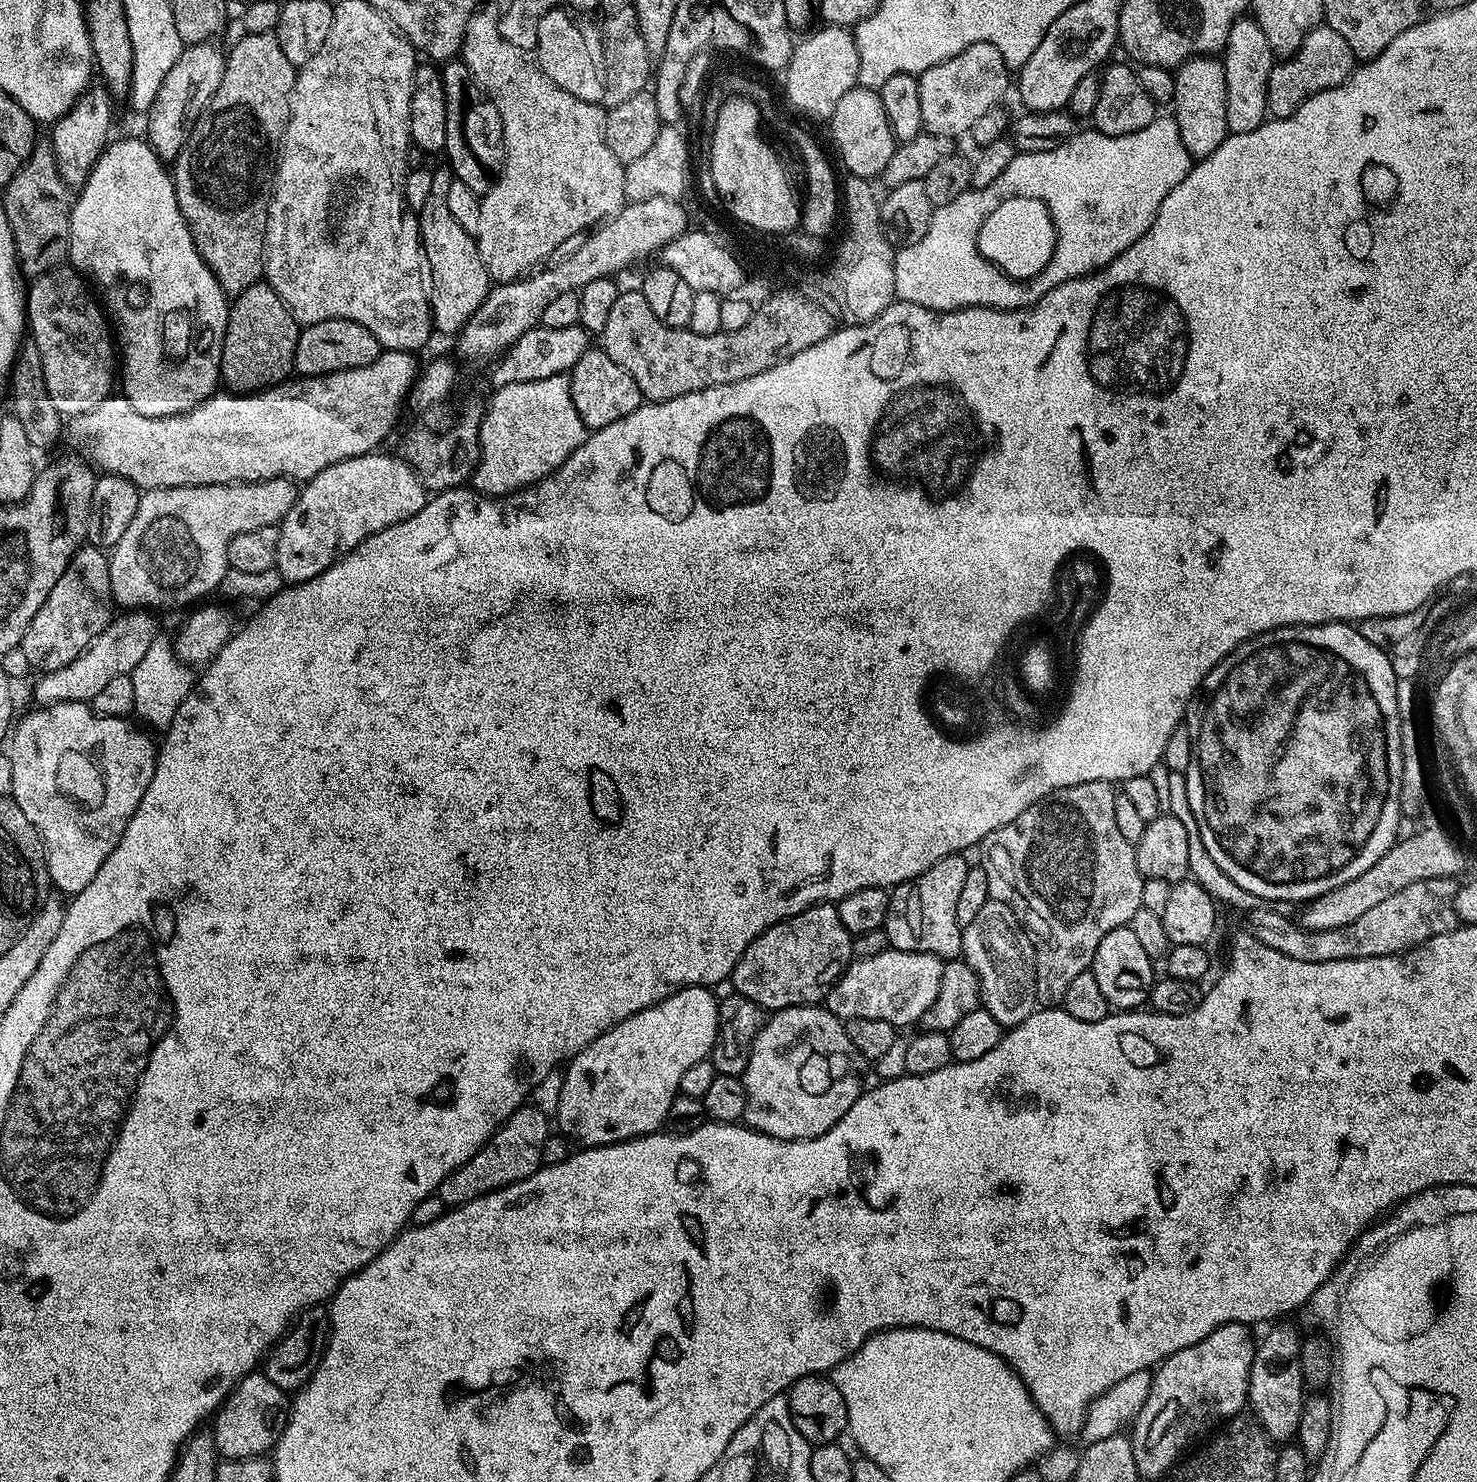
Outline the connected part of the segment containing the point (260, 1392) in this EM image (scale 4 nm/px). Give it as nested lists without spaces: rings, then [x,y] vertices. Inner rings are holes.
[[[257,1370],[243,1376],[224,1403],[216,1409],[211,1421],[210,1431],[217,1453],[224,1460],[248,1460],[252,1456],[271,1453],[288,1422],[289,1411],[289,1397],[281,1388],[274,1386],[274,1382],[266,1379],[263,1371]]]

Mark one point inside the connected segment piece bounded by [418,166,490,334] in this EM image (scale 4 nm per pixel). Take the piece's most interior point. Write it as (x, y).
(459, 281)

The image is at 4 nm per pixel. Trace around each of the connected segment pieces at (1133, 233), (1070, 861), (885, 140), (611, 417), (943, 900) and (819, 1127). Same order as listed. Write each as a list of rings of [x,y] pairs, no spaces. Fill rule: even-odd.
[[[1164,114],[1157,115],[1150,126],[1142,126],[1142,130],[1134,130],[1130,134],[1107,136],[1095,130],[1080,130],[1054,150],[1019,153],[1010,166],[1006,166],[1006,170],[1002,170],[1002,174],[990,182],[990,186],[971,187],[967,192],[958,194],[954,202],[946,202],[946,206],[935,209],[930,226],[919,242],[903,245],[895,253],[895,299],[906,304],[926,306],[935,312],[953,312],[959,308],[1001,308],[1013,312],[1015,308],[1034,306],[1034,302],[1050,294],[1054,286],[1062,286],[1062,282],[1098,272],[1118,258],[1118,254],[1134,246],[1134,242],[1138,242],[1146,230],[1150,230],[1158,214],[1158,206],[1162,206],[1162,198],[1166,198],[1166,194],[1170,194],[1170,190],[1174,190],[1174,186],[1186,178],[1193,163],[1193,156],[1186,146],[1182,146],[1175,119]],[[1015,196],[1040,199],[1049,211],[1056,231],[1053,256],[1037,276],[1028,280],[1007,276],[979,252],[977,244],[980,224],[1001,202]]]
[[[1095,780],[1094,782],[1082,782],[1078,786],[1069,788],[1057,788],[1049,796],[1043,796],[1034,806],[1022,810],[1014,822],[1006,822],[998,830],[991,832],[978,845],[980,852],[979,867],[986,870],[986,882],[988,883],[988,894],[991,899],[1006,902],[1016,911],[1016,919],[1034,937],[1034,955],[1036,957],[1036,1002],[1040,1006],[1060,1006],[1066,998],[1066,989],[1070,986],[1077,974],[1089,971],[1092,967],[1094,950],[1098,950],[1098,942],[1110,934],[1110,930],[1131,925],[1134,914],[1141,908],[1142,890],[1145,878],[1140,875],[1136,865],[1136,850],[1134,845],[1122,838],[1118,830],[1118,822],[1114,819],[1114,802],[1118,795],[1117,789],[1106,780]]]
[[[857,86],[842,94],[838,106],[834,106],[830,124],[836,152],[851,175],[875,178],[874,176],[879,177],[888,169],[898,141],[890,130],[890,118],[886,118],[886,106],[882,106],[882,98],[877,89]]]
[[[592,346],[578,358],[570,373],[570,394],[574,398],[574,410],[578,410],[578,418],[582,418],[585,429],[595,430],[602,426],[610,426],[610,422],[618,422],[618,418],[626,418],[634,410],[638,410],[642,397],[638,390],[638,382],[605,354],[603,347]]]
[[[953,854],[935,860],[926,871],[918,874],[913,880],[903,880],[891,889],[888,913],[883,926],[891,947],[903,952],[934,954],[945,962],[961,955],[962,925],[956,917],[956,903],[970,867],[969,861],[964,859],[963,855]]]
[[[803,1004],[802,1006],[781,1008],[773,1011],[765,1019],[764,1025],[758,1030],[758,1034],[754,1038],[748,1065],[742,1077],[744,1089],[746,1090],[746,1110],[744,1111],[743,1123],[747,1127],[753,1128],[756,1132],[773,1136],[779,1140],[809,1140],[810,1138],[818,1138],[822,1134],[826,1134],[826,1130],[830,1130],[830,1126],[837,1124],[842,1118],[842,1114],[846,1114],[846,1110],[850,1110],[850,1106],[854,1106],[854,1102],[860,1096],[860,1093],[865,1091],[864,1067],[866,1067],[865,1058],[855,1049],[854,1044],[847,1036],[845,1021],[838,1019],[833,1012],[828,1011],[827,1007]]]

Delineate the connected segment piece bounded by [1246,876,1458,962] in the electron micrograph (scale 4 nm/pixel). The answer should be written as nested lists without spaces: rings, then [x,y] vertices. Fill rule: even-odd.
[[[1451,876],[1442,878],[1426,878],[1415,880],[1406,890],[1398,890],[1398,894],[1390,894],[1386,902],[1378,902],[1371,910],[1366,910],[1362,918],[1354,918],[1341,928],[1334,930],[1322,930],[1321,932],[1310,932],[1300,927],[1295,919],[1287,920],[1280,912],[1271,912],[1271,907],[1257,906],[1247,913],[1247,931],[1258,944],[1265,944],[1290,958],[1298,958],[1302,962],[1334,962],[1335,960],[1349,960],[1350,958],[1374,958],[1375,956],[1395,956],[1397,952],[1409,952],[1420,944],[1425,944],[1430,938],[1438,934],[1453,932],[1458,926],[1456,918],[1456,890],[1458,884]]]

